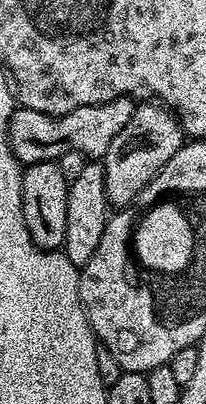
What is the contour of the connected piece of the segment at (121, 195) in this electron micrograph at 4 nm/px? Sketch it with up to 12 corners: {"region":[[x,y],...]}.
{"region":[[139,103],[101,158],[127,207],[185,143],[162,103]]}

